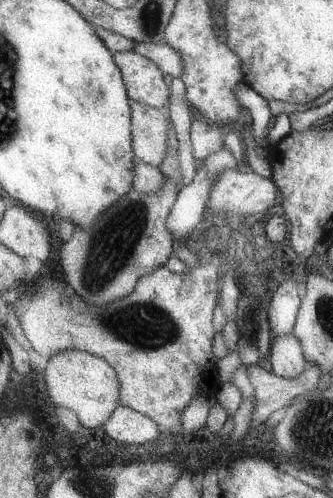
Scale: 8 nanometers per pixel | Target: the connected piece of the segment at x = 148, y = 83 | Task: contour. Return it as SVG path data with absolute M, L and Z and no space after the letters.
M132 50L112 53L130 101L140 102L156 109L165 109L170 90L163 82L163 73L148 58Z

